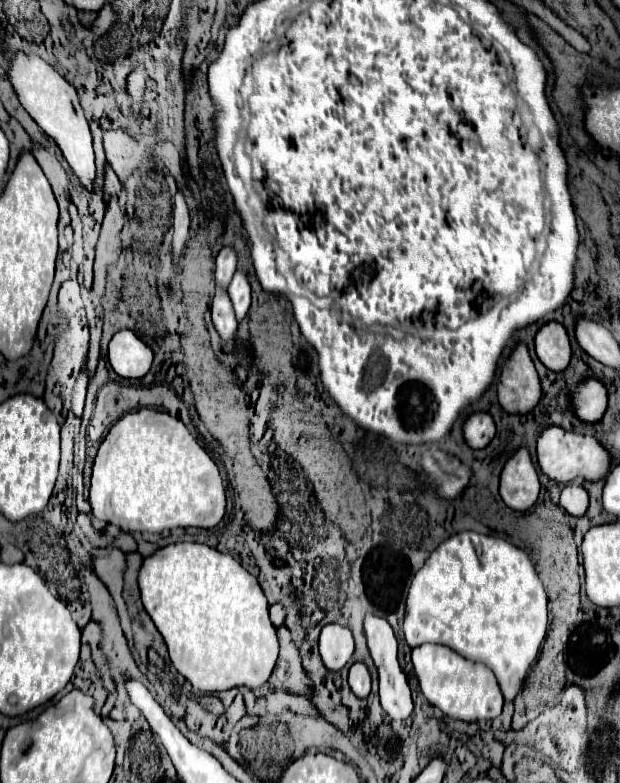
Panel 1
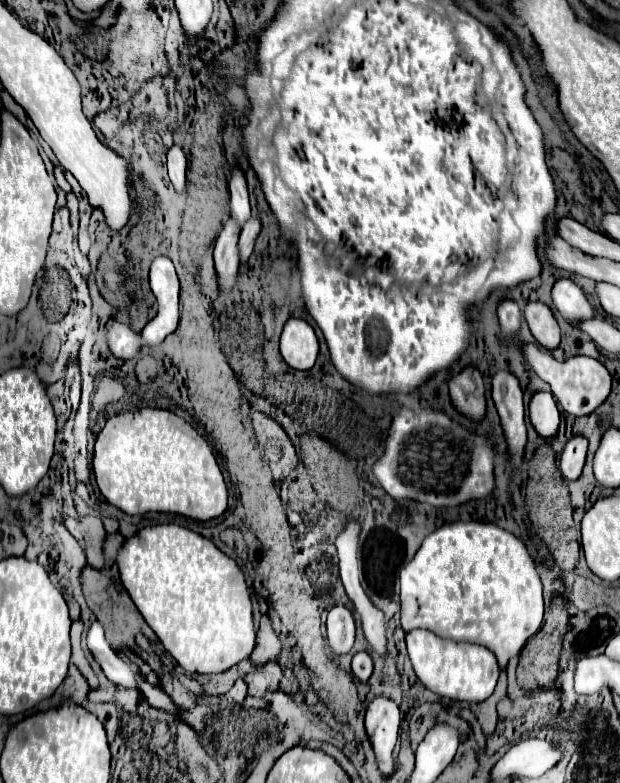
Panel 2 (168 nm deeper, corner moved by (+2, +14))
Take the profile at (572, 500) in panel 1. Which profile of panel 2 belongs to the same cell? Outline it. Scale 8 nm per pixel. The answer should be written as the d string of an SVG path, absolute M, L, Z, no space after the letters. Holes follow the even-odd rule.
M575 436L567 442L567 446L561 454L561 464L559 464L559 470L565 480L573 482L581 476L581 470L585 464L585 454L587 454L587 440L583 436Z

